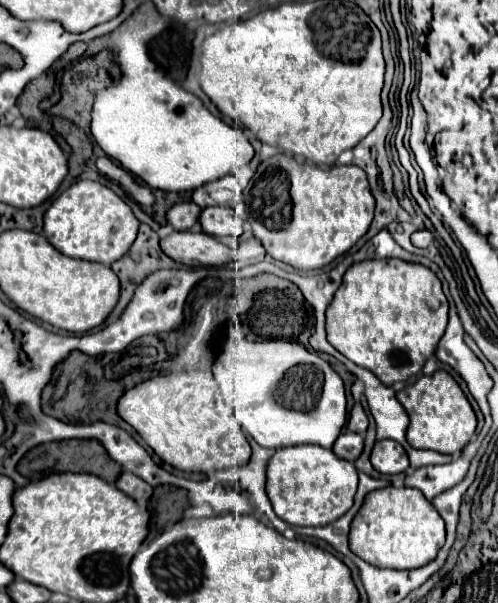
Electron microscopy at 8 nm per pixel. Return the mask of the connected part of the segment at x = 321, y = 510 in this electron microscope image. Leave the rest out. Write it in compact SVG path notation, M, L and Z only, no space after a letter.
M316 444L280 448L266 466L266 494L278 518L290 526L324 526L340 518L354 502L358 472L352 462Z

